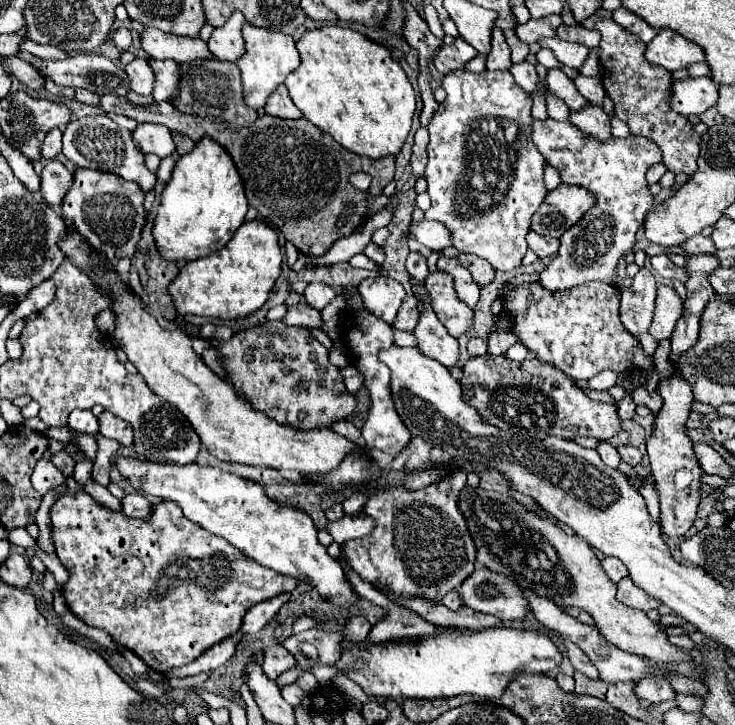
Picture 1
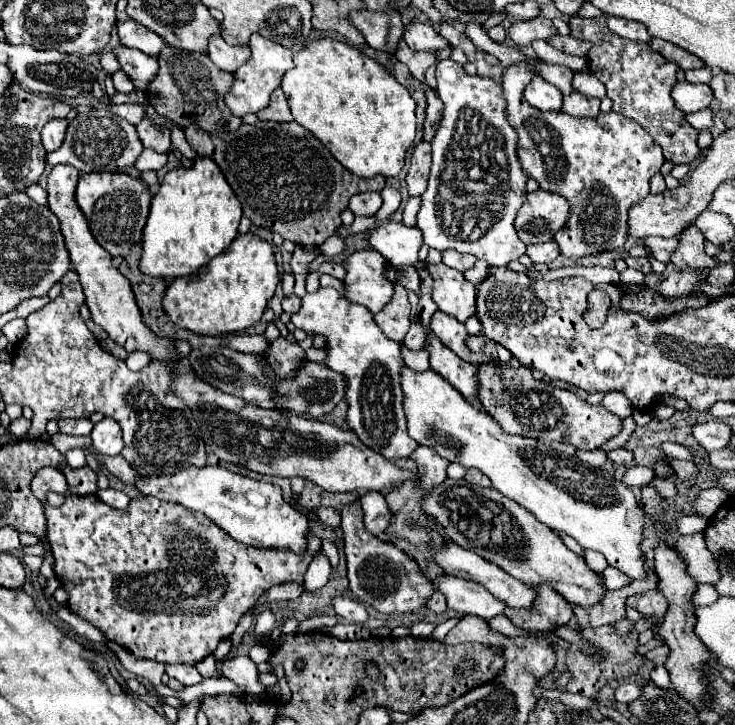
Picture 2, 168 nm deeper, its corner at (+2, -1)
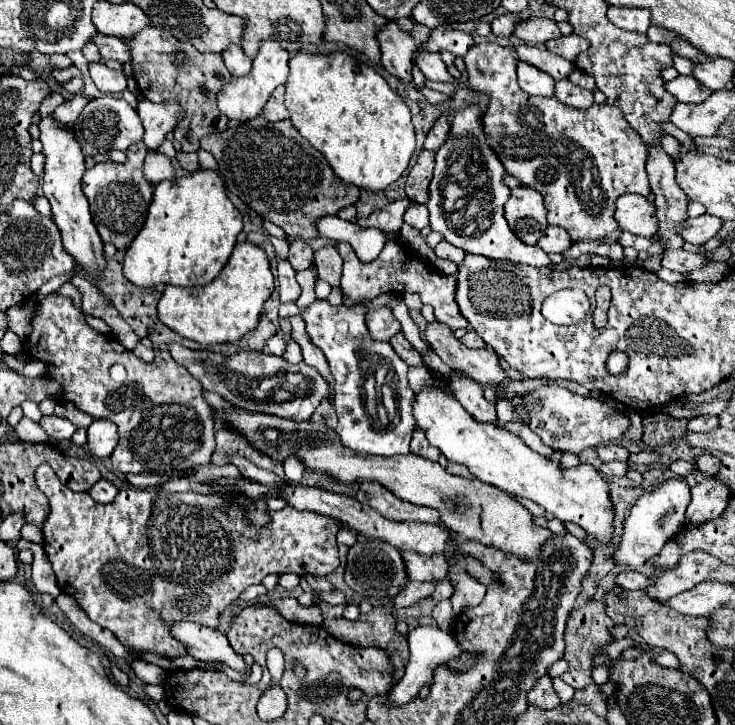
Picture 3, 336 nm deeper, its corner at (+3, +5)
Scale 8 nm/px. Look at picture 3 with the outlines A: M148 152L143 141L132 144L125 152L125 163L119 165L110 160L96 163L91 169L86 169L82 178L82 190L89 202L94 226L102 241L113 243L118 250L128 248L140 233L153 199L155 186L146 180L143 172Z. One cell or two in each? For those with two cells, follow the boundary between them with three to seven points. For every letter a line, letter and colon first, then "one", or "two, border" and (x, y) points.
A: one

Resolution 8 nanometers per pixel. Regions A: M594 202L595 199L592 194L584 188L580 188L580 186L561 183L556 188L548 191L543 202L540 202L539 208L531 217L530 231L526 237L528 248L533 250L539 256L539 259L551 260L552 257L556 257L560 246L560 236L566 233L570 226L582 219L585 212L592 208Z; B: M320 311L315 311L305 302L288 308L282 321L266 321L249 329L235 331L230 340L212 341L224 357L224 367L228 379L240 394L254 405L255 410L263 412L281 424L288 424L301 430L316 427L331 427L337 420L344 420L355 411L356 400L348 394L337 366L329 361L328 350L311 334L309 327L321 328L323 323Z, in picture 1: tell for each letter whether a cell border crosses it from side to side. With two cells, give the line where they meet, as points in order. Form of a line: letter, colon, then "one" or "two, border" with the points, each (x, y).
A: two, border (530, 231), (532, 230), (541, 235), (558, 239)
B: two, border (282, 320), (286, 325), (306, 326), (308, 328)

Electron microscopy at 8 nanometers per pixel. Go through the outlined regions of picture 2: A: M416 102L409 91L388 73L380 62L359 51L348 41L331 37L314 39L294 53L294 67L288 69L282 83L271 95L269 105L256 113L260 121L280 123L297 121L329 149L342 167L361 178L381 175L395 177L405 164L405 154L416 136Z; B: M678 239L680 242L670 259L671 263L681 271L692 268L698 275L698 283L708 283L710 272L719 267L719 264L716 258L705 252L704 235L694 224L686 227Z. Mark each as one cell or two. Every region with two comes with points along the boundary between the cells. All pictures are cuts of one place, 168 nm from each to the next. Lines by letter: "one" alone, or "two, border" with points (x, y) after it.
A: two, border (280, 85), (287, 102), (294, 119)
B: one

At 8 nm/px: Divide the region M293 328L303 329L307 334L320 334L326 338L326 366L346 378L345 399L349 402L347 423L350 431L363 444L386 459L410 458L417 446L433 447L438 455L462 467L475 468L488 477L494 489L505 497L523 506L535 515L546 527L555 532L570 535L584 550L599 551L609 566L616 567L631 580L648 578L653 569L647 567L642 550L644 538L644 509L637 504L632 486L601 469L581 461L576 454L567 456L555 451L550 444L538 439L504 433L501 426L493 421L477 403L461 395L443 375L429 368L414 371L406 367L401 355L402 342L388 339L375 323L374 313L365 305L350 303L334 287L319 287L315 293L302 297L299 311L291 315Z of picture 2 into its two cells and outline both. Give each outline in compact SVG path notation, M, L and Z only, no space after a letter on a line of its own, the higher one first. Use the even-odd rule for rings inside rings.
M319 287L315 293L304 295L299 311L291 315L290 321L293 328L303 329L307 334L320 334L326 338L326 366L331 367L336 373L342 373L346 378L344 398L349 402L347 423L350 431L353 431L365 446L372 447L373 451L377 451L386 459L410 458L418 444L408 435L402 404L400 385L401 366L404 365L401 355L402 342L388 339L375 323L373 312L365 305L350 303L334 287Z
M404 364L401 366L400 385L408 435L418 446L433 447L438 455L450 462L478 469L488 477L494 489L518 503L518 506L525 507L546 527L570 535L584 550L599 551L607 559L609 566L616 567L631 580L648 578L653 569L647 567L642 550L645 512L637 504L632 486L626 485L622 480L617 481L609 471L601 467L593 467L581 461L576 454L567 456L538 439L504 433L501 426L477 403L465 399L443 375L431 368L414 371Z

